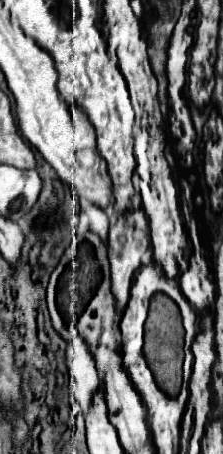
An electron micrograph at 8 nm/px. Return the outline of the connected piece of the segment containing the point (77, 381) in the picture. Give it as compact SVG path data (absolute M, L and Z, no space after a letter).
M71 340L67 348L67 366L71 374L69 390L73 392L73 398L81 404L83 412L87 412L93 406L93 398L99 388L99 376L93 366L93 358L85 346L85 342Z

